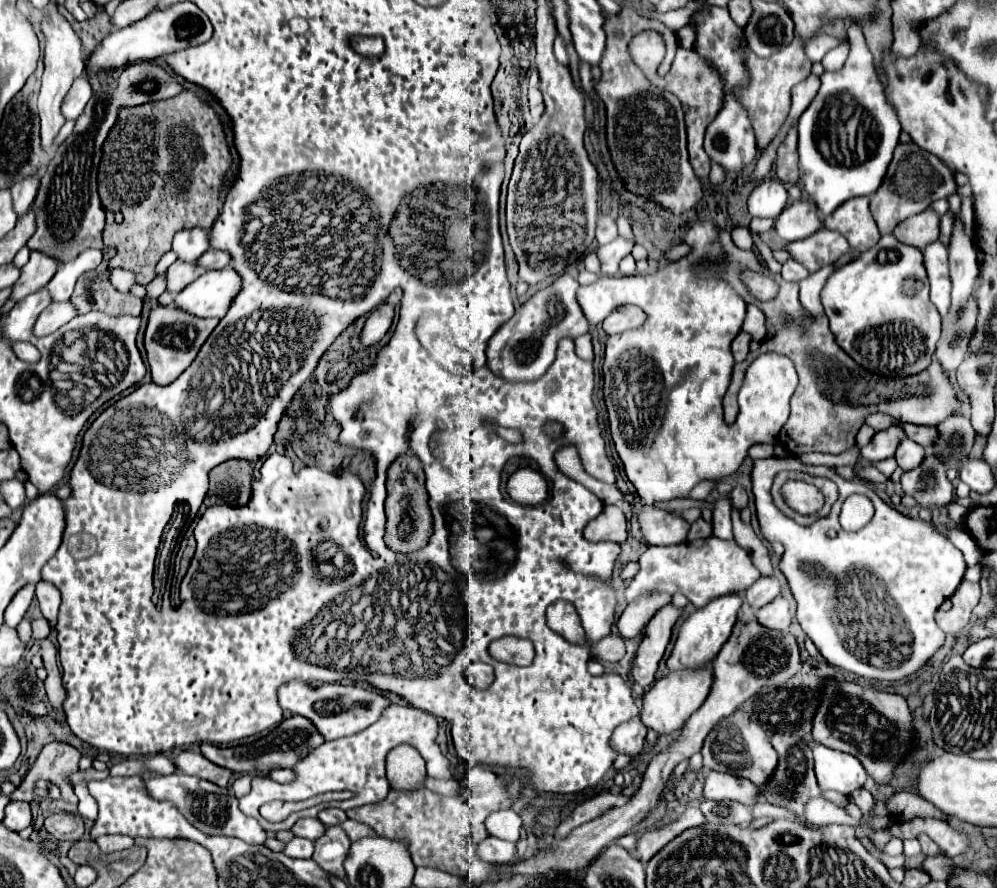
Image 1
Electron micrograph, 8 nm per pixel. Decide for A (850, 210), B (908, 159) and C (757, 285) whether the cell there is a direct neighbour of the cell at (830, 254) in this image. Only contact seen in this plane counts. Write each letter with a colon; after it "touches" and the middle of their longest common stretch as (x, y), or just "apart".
A: touches (841, 235)
B: apart
C: apart

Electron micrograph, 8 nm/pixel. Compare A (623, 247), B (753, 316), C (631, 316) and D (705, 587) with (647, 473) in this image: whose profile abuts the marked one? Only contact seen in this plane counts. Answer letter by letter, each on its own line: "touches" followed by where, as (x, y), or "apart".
A: touches (609, 276)
B: touches (743, 318)
C: touches (630, 329)
D: touches (667, 545)

